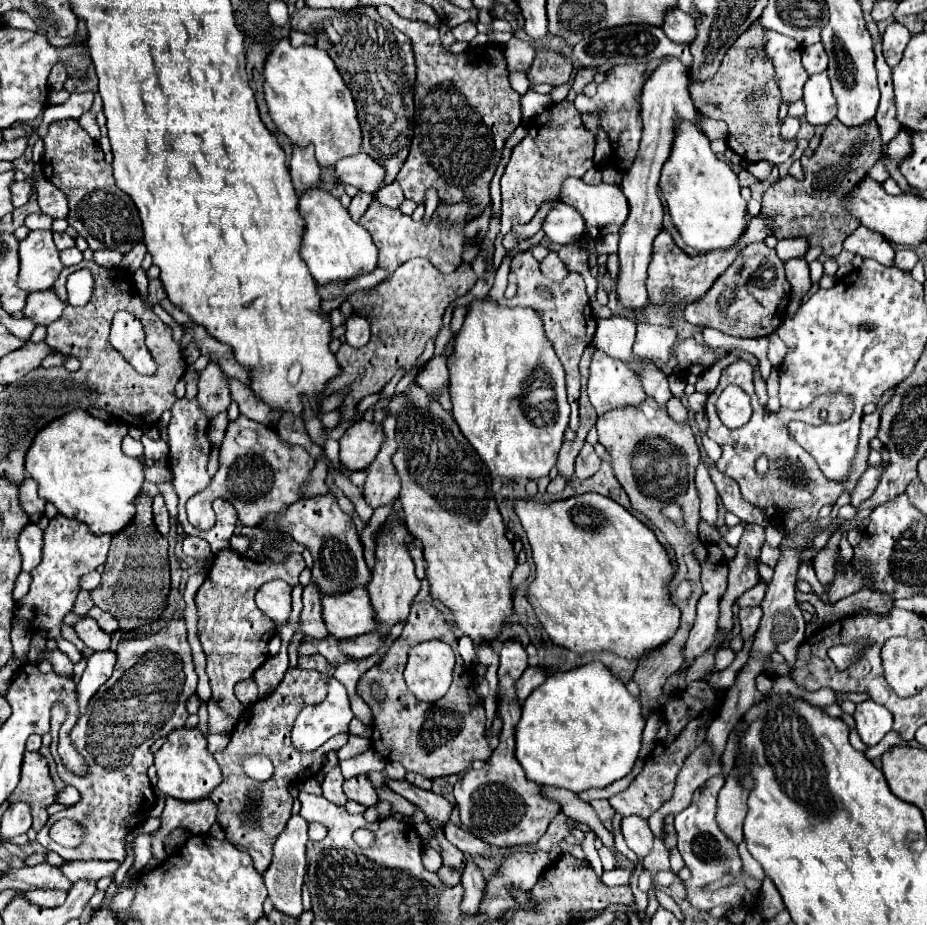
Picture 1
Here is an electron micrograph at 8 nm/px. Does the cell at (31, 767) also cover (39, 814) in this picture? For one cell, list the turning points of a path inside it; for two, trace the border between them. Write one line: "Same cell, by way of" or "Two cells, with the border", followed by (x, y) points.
Same cell, by way of (32, 786)

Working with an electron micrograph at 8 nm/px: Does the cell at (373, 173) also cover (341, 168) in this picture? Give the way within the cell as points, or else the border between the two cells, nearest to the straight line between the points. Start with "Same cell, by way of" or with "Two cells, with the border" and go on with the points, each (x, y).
Same cell, by way of (359, 164)

